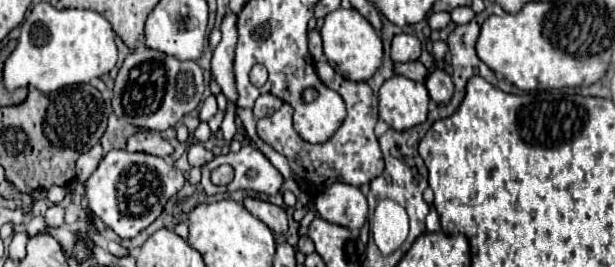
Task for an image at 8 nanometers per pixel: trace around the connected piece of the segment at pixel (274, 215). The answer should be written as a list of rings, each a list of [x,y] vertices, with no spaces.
[[[245,197],[243,205],[249,213],[253,213],[257,219],[261,219],[271,231],[287,233],[287,213],[283,207],[273,205],[269,201],[255,199],[255,197]]]

